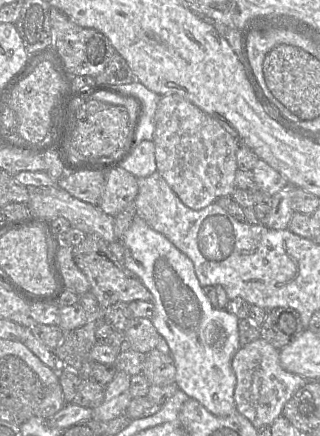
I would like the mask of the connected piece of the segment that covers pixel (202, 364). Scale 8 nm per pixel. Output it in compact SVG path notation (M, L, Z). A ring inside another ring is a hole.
M130 203L114 217L114 232L123 245L123 263L134 273L154 297L154 315L151 321L167 342L176 367L175 384L189 398L197 400L210 413L227 417L237 411L234 400L236 376L231 362L239 350L239 319L225 309L215 308L204 293L195 274L192 260L181 252L168 238L153 230L137 217L135 203Z

